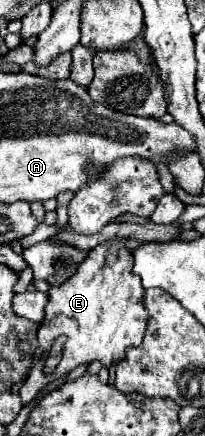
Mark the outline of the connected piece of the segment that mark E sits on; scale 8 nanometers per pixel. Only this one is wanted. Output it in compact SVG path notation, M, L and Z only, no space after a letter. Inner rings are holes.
M124 239L106 241L88 253L86 261L66 283L50 287L46 319L38 327L38 347L42 351L48 351L48 343L52 343L52 339L58 339L60 335L66 335L68 343L64 347L62 361L56 367L56 375L44 375L44 371L40 371L44 357L28 373L28 379L20 389L23 405L28 405L46 383L70 373L78 365L98 359L106 369L110 369L112 361L120 361L130 347L142 343L148 325L148 311L142 303L146 289L132 273L132 263L132 251L126 247Z

